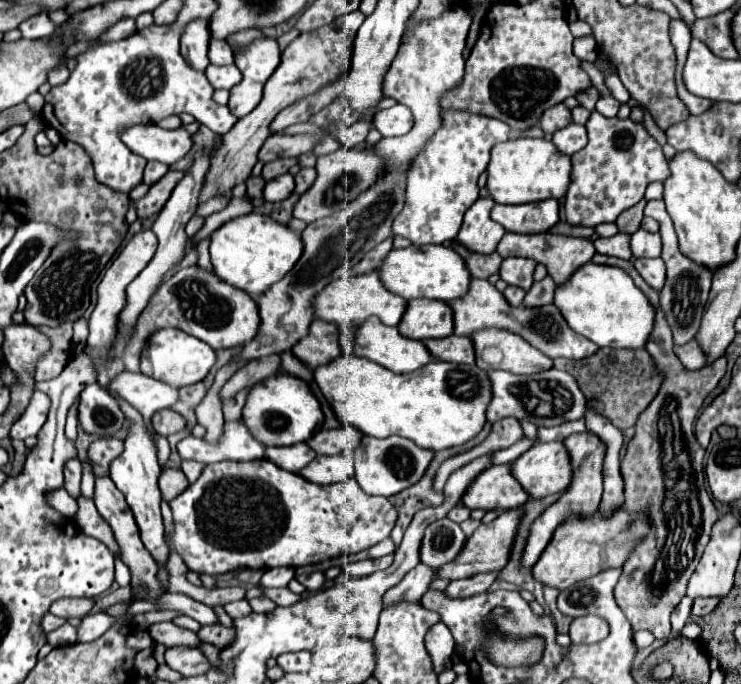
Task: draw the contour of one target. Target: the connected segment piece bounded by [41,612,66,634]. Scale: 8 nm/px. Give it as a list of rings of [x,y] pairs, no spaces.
[[[50,612],[46,613],[46,615],[42,618],[41,627],[44,633],[50,633],[51,631],[59,628],[64,623],[66,623],[66,619],[56,617],[52,615]]]

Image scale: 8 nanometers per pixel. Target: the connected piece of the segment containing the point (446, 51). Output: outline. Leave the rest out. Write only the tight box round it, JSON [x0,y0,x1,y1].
[234,1,472,359]

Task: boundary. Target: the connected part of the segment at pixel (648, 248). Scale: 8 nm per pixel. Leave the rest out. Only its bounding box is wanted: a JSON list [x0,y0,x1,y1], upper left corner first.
[630,229,662,259]

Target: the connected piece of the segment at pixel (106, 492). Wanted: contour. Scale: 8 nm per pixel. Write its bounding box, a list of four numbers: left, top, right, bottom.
[94,477,164,601]

